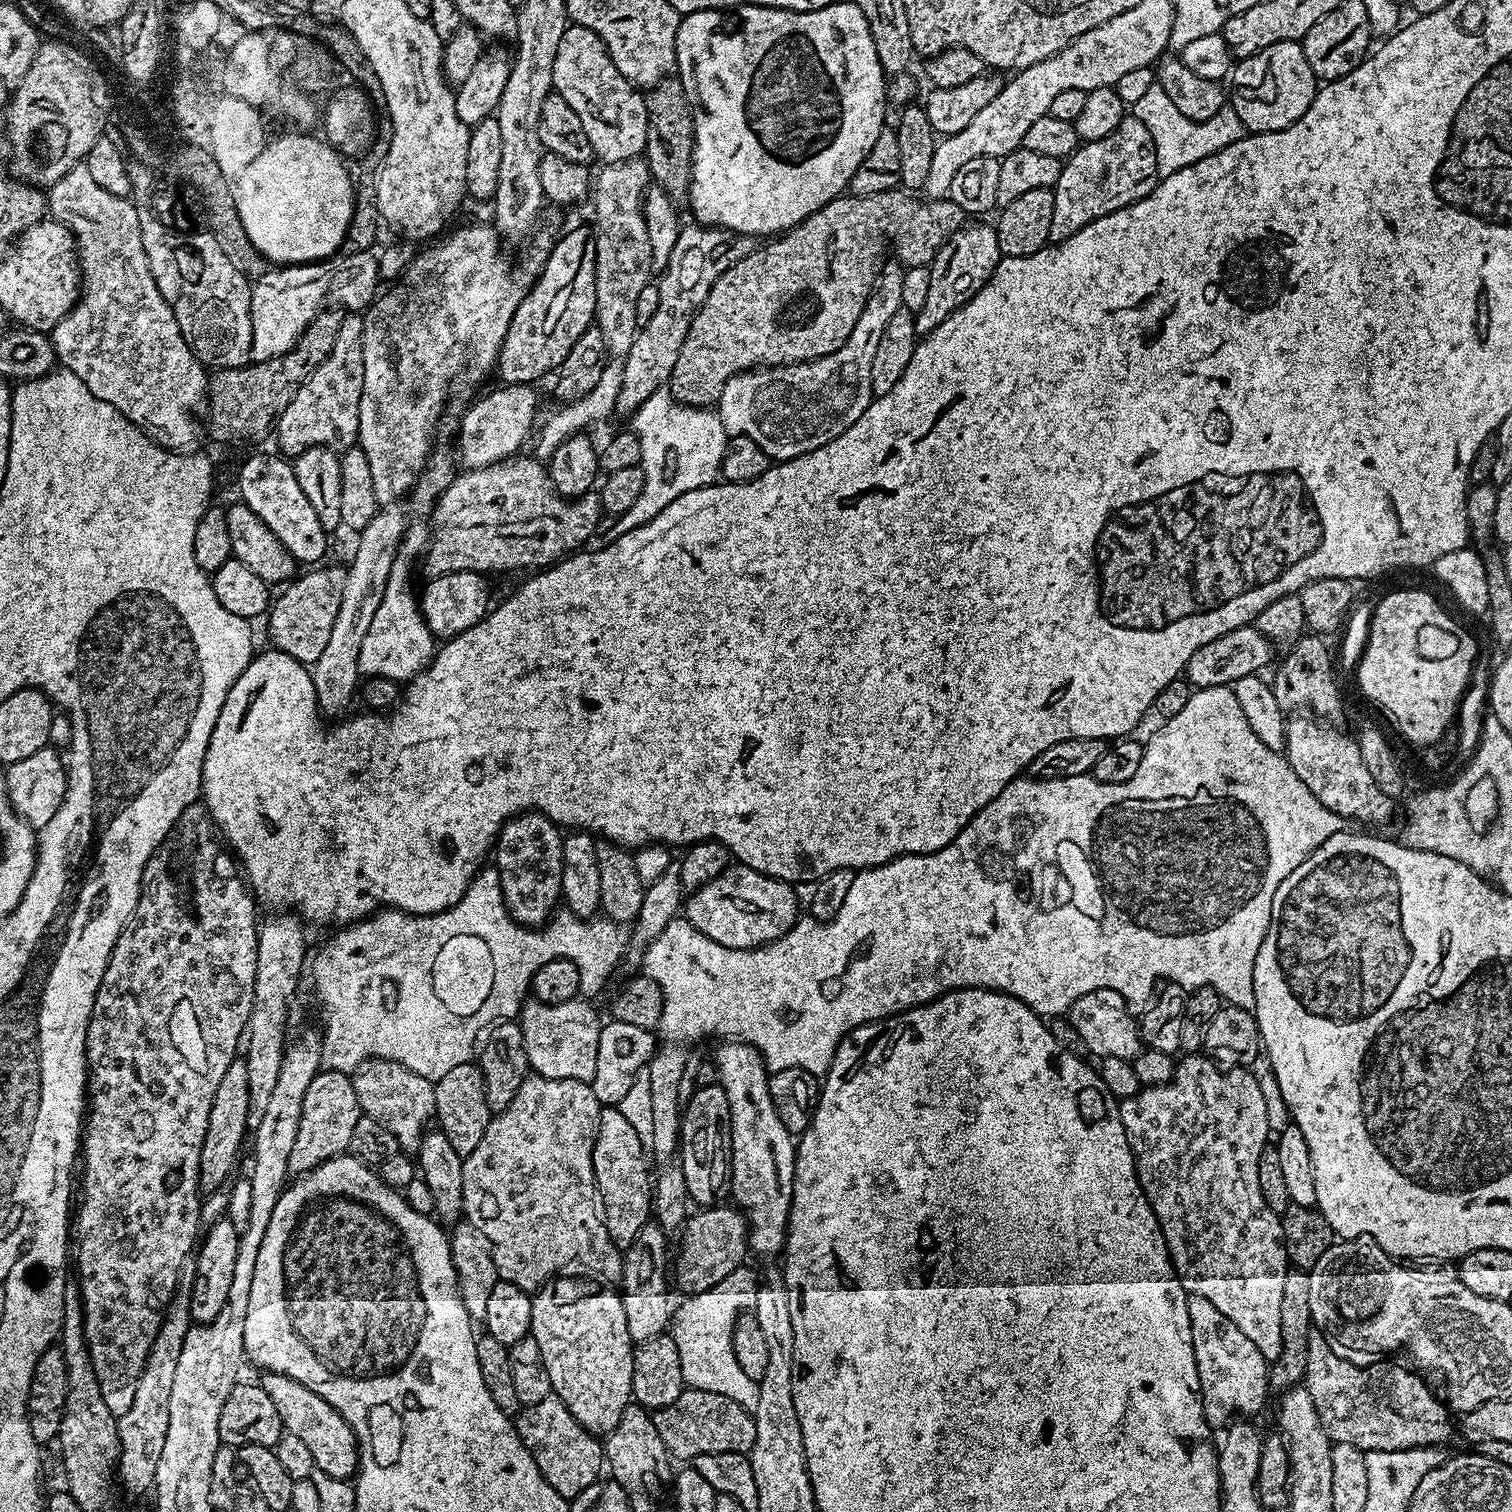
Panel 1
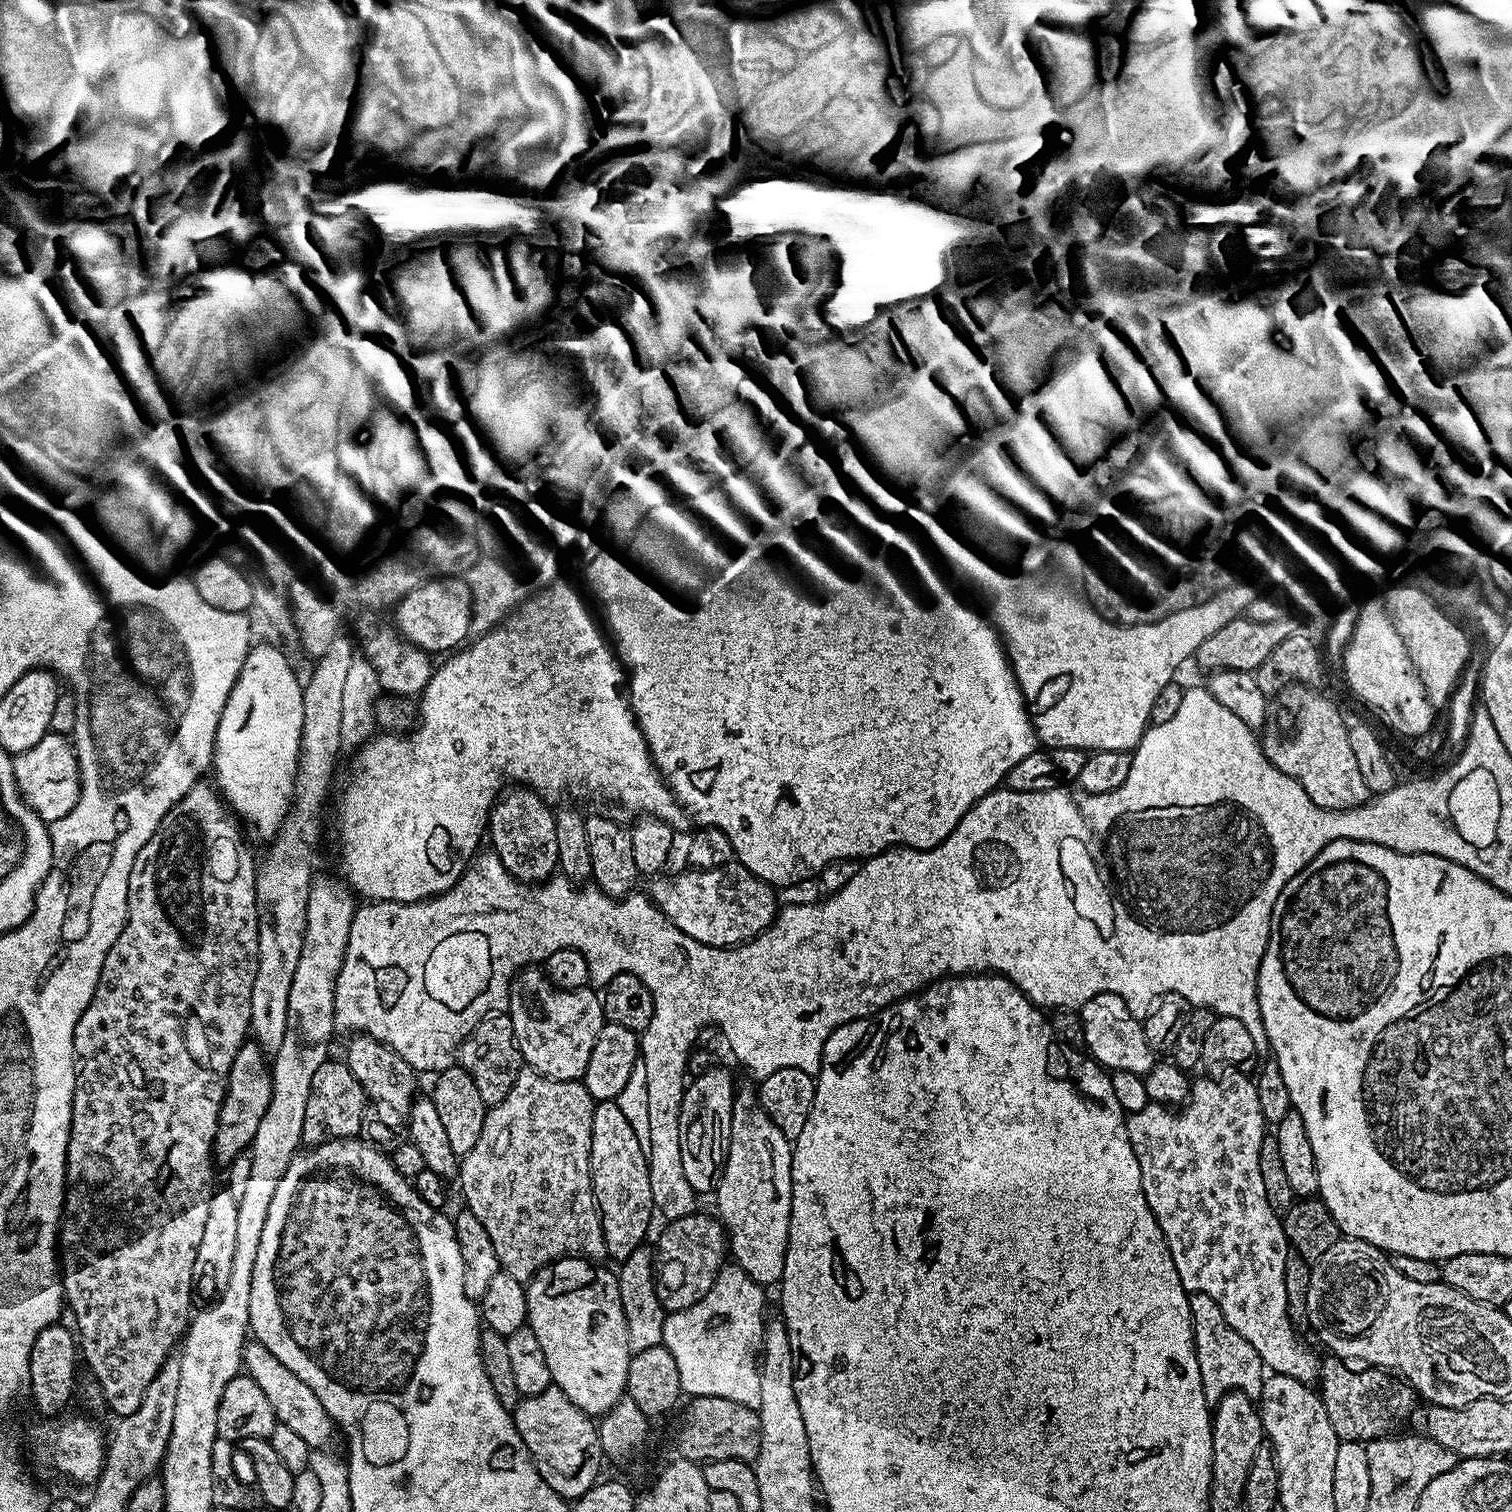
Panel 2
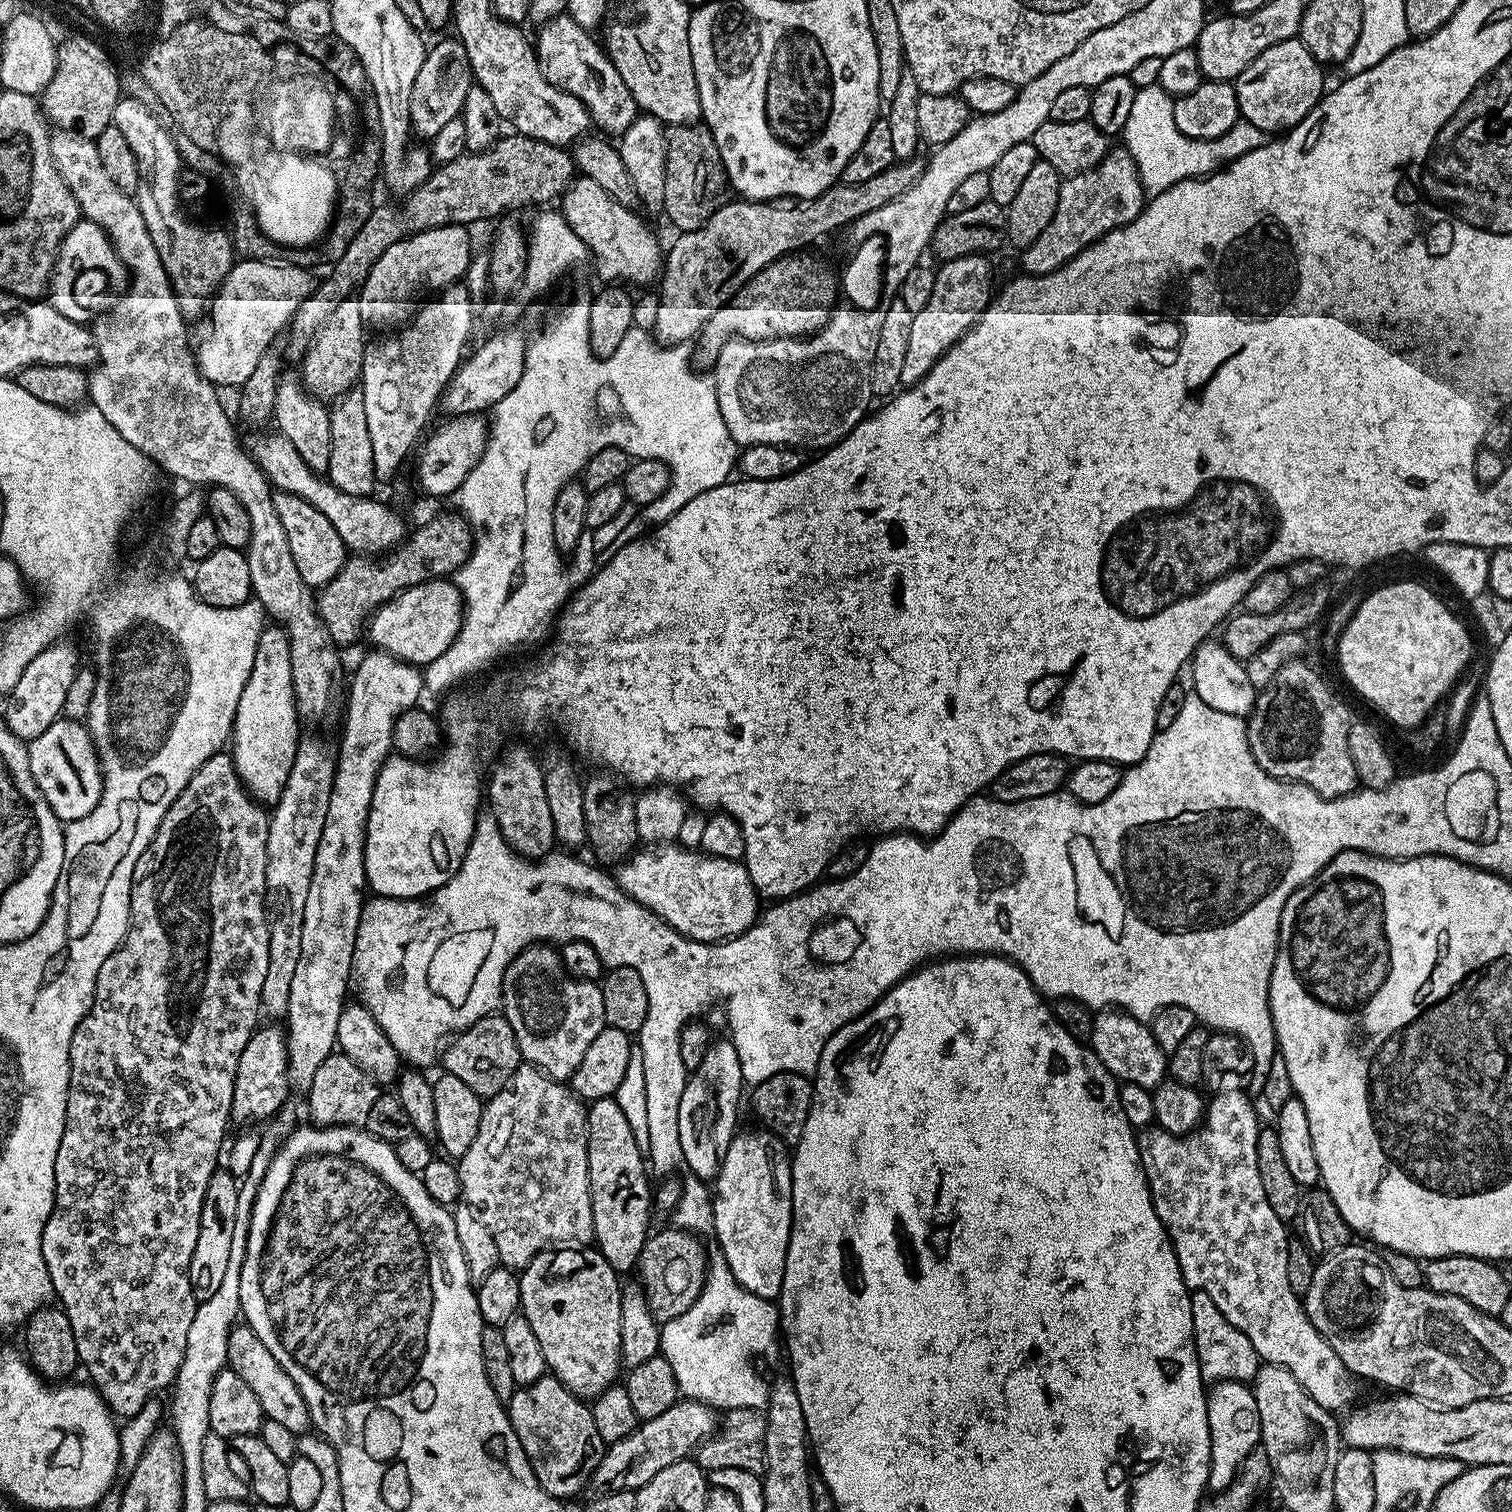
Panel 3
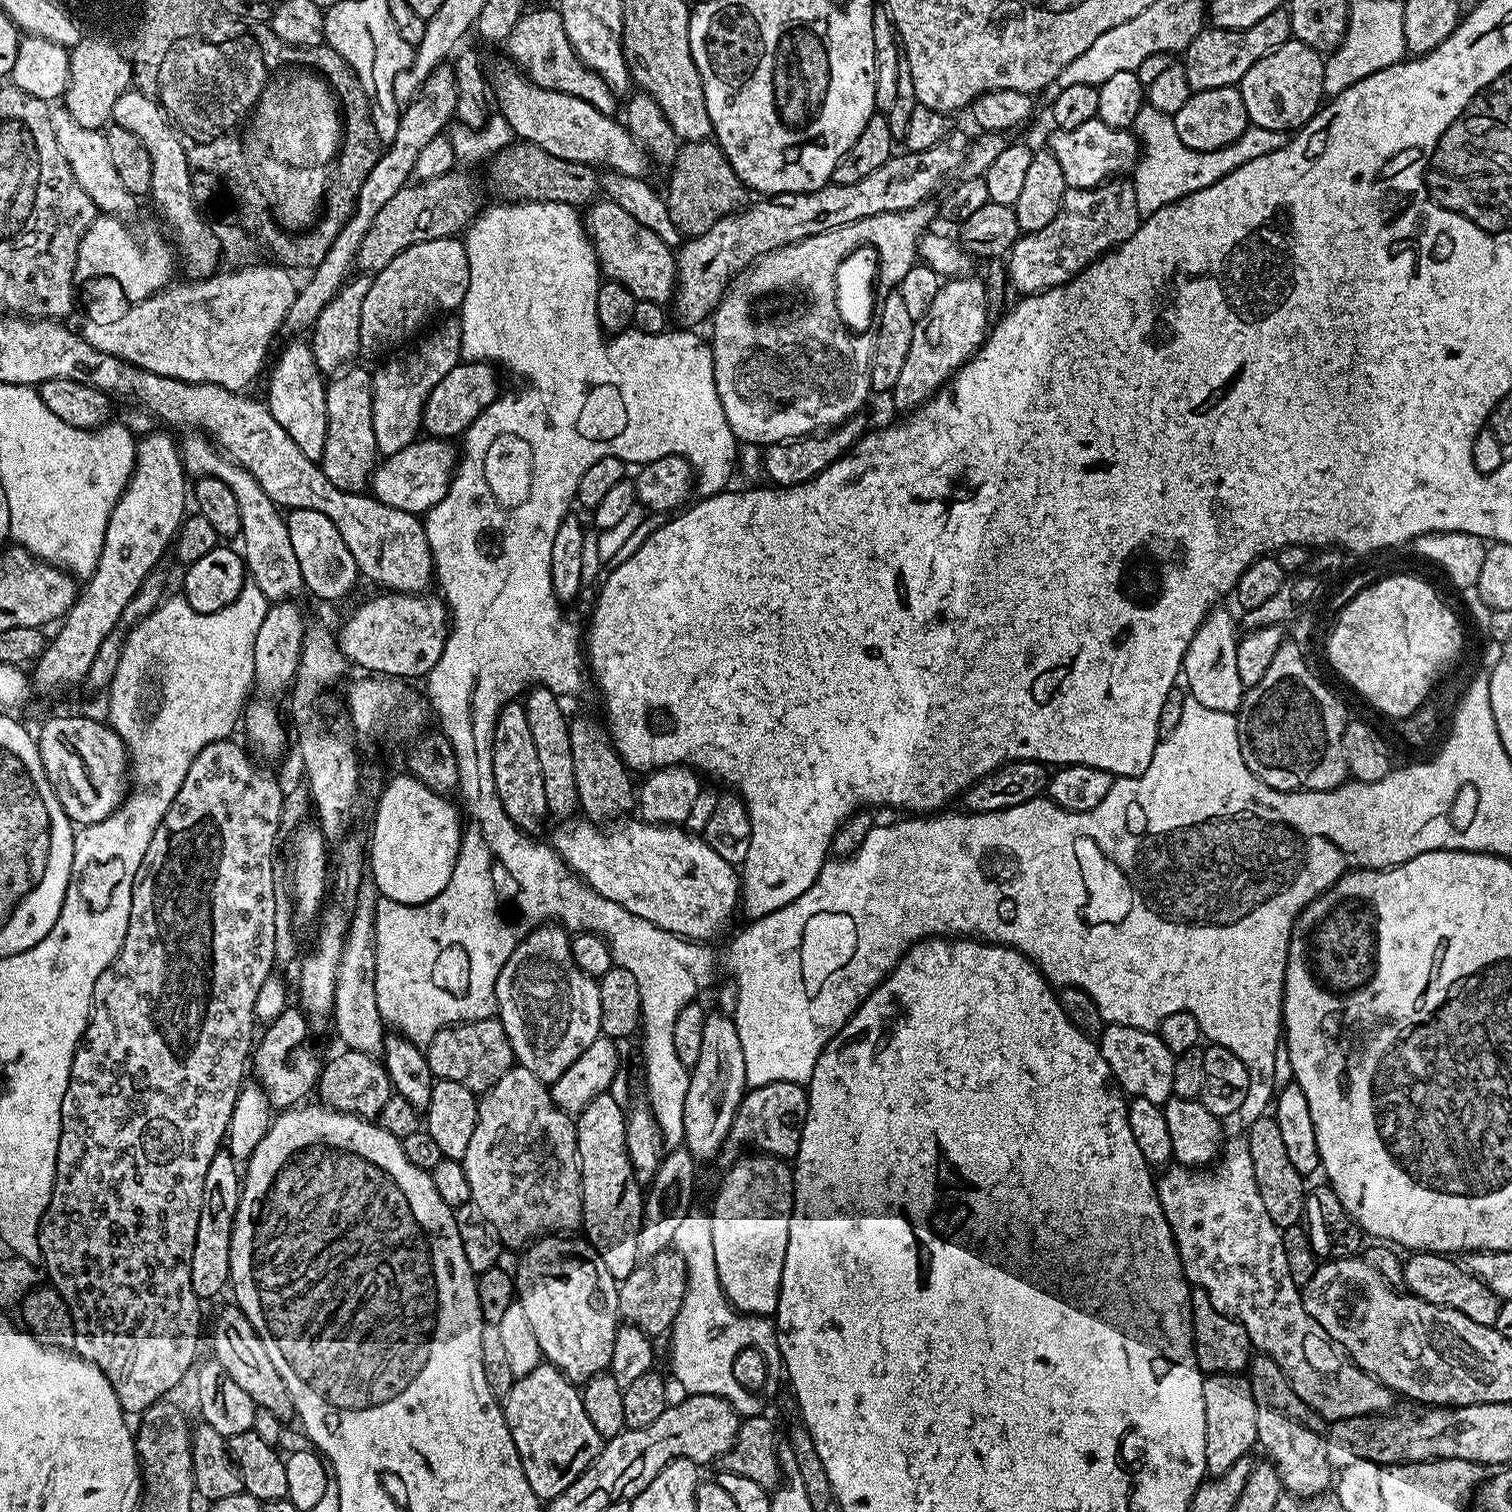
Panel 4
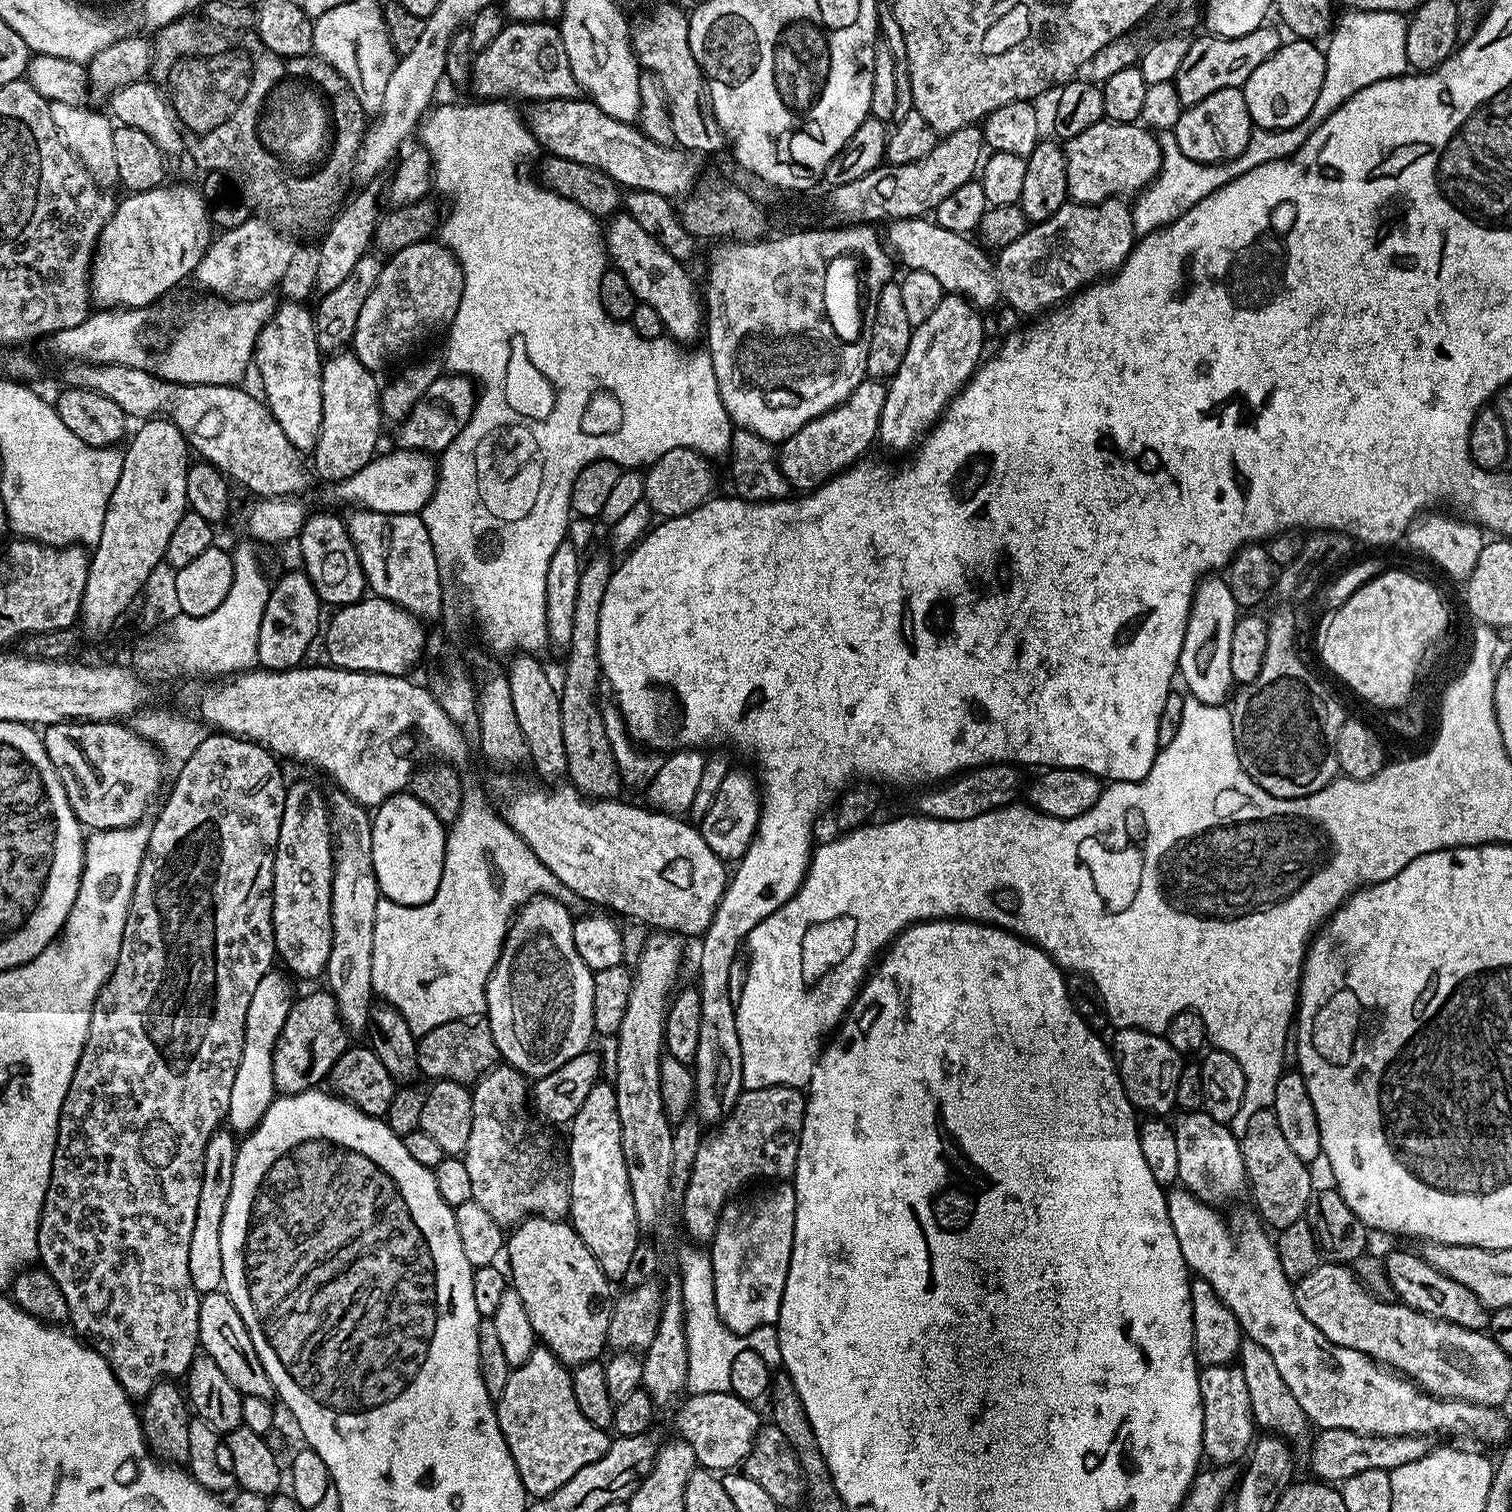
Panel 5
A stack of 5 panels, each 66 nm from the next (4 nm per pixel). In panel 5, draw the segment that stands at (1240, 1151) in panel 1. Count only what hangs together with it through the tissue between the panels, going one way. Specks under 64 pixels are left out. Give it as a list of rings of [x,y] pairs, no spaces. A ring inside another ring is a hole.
[[[1182,1186],[1173,1187],[1167,1193],[1167,1198],[1170,1226],[1174,1226],[1174,1235],[1178,1238],[1182,1258],[1188,1263],[1189,1273],[1214,1286],[1214,1294],[1218,1294],[1218,1298],[1222,1298],[1234,1318],[1238,1318],[1241,1333],[1247,1339],[1258,1342],[1258,1346],[1266,1346],[1270,1358],[1274,1358],[1278,1365],[1282,1382],[1286,1382],[1290,1394],[1298,1398],[1298,1406],[1302,1406],[1315,1427],[1317,1424],[1317,1429],[1354,1430],[1367,1436],[1431,1437],[1432,1432],[1460,1432],[1465,1428],[1484,1440],[1500,1440],[1507,1434],[1508,1424],[1499,1407],[1431,1396],[1429,1392],[1413,1384],[1407,1376],[1384,1367],[1366,1354],[1330,1342],[1330,1338],[1326,1338],[1326,1334],[1322,1334],[1322,1330],[1318,1330],[1318,1326],[1314,1326],[1314,1322],[1310,1322],[1306,1314],[1298,1310],[1296,1290],[1293,1281],[1288,1280],[1282,1270],[1276,1241],[1255,1215],[1244,1216],[1228,1225],[1216,1213],[1219,1211],[1213,1205],[1202,1203],[1194,1193],[1187,1192]]]

